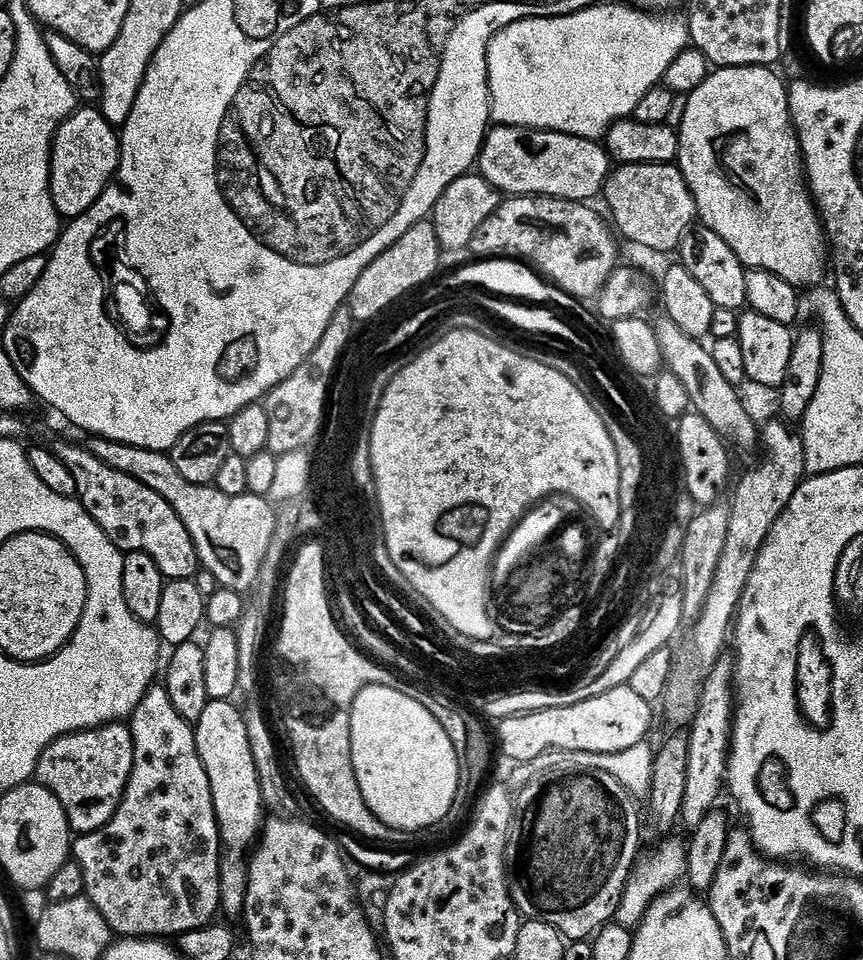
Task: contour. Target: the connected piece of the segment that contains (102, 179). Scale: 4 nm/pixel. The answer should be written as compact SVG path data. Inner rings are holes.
M80 106L61 124L52 140L50 190L61 217L86 214L112 183L120 169L120 137L96 106Z

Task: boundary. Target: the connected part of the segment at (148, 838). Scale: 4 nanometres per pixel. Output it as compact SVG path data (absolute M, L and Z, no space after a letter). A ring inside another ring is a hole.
M157 682L138 702L138 706L130 717L132 741L134 742L134 766L128 779L128 788L124 792L122 802L110 818L106 826L97 832L86 832L75 837L72 845L72 856L75 863L82 866L82 874L86 878L85 893L92 899L94 906L102 910L102 918L111 926L113 933L120 938L181 938L188 932L206 928L217 919L216 911L220 908L220 872L222 873L222 849L220 846L220 827L216 821L214 798L210 790L210 778L206 774L206 766L202 766L202 758L196 745L196 729L182 714L174 708L170 694L163 683Z

